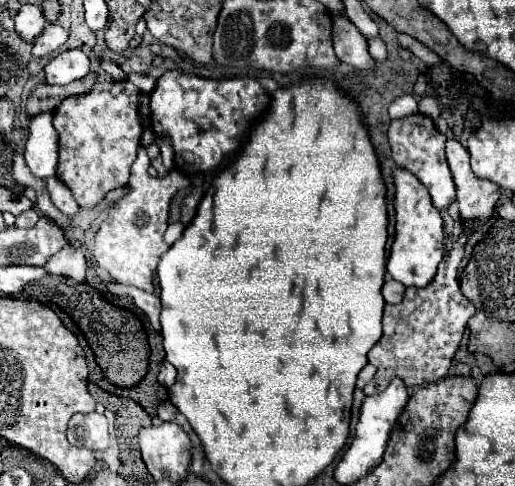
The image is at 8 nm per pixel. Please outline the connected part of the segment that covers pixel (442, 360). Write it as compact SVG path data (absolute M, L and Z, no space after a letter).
M462 225L462 235L454 243L454 249L442 259L436 277L424 289L408 287L404 301L398 305L386 305L384 309L384 335L368 353L368 361L376 365L374 379L364 387L366 395L384 391L394 377L400 377L406 387L422 387L442 381L448 373L458 343L464 335L468 319L476 313L476 307L462 295L458 281L458 265L462 261L464 245L468 241L468 225Z

